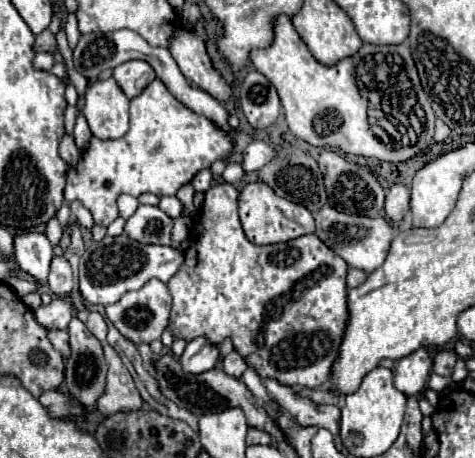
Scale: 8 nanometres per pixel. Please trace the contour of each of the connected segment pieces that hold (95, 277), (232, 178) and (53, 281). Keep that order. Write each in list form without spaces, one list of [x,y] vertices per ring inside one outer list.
[[[127,234],[105,236],[101,242],[91,242],[85,248],[85,254],[79,262],[79,288],[87,302],[91,304],[113,304],[125,292],[139,290],[151,278],[169,282],[185,262],[185,254],[179,248],[159,246],[159,244],[141,244],[133,242]]]
[[[239,162],[229,164],[229,166],[225,168],[225,172],[223,172],[223,180],[225,180],[225,182],[237,182],[237,180],[241,180],[243,176],[245,176],[245,170],[243,170],[243,166],[241,166]]]
[[[53,256],[47,284],[55,296],[69,296],[73,290],[73,278],[71,278],[71,266],[63,256]]]

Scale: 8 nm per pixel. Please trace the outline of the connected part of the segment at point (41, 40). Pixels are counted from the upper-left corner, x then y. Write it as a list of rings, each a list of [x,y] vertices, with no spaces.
[[[45,30],[45,32],[41,32],[41,34],[35,36],[35,50],[37,52],[51,52],[55,48],[57,48],[55,36],[49,30]]]

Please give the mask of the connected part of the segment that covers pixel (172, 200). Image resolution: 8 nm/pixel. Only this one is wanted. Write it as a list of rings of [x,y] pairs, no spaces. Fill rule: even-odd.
[[[163,196],[161,198],[161,202],[159,202],[159,208],[165,212],[165,214],[169,214],[171,218],[179,218],[181,214],[183,214],[183,204],[181,204],[181,200],[177,198],[177,196]]]

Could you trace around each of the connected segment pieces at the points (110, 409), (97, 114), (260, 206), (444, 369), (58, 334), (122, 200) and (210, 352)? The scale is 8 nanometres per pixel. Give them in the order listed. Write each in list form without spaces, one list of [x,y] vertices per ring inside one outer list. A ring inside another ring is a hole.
[[[105,344],[103,350],[105,350],[105,360],[107,360],[109,370],[107,370],[105,392],[97,400],[97,410],[105,416],[111,416],[111,414],[121,412],[121,410],[123,412],[137,410],[143,400],[133,384],[131,374],[123,366],[123,362],[113,346]]]
[[[113,76],[87,86],[83,114],[93,136],[101,140],[121,138],[129,130],[129,98]]]
[[[251,182],[241,190],[239,196],[239,218],[245,230],[245,236],[249,242],[257,246],[267,246],[267,244],[279,244],[279,242],[289,242],[293,238],[299,238],[303,234],[315,232],[315,220],[313,214],[295,202],[289,202],[273,192],[273,188],[265,182]]]
[[[443,348],[433,358],[433,372],[439,376],[451,376],[455,362],[457,362],[457,354],[453,352],[453,348]]]
[[[49,330],[49,340],[63,356],[69,356],[69,336],[67,336],[67,330]]]
[[[121,194],[119,200],[117,200],[117,204],[119,204],[119,212],[121,212],[121,216],[123,216],[123,218],[129,218],[129,216],[137,210],[139,200],[137,200],[135,196],[131,196],[131,194]]]
[[[199,336],[187,344],[187,348],[179,360],[181,360],[185,372],[201,374],[205,370],[215,368],[221,358],[219,358],[217,344],[211,344],[205,336]]]

